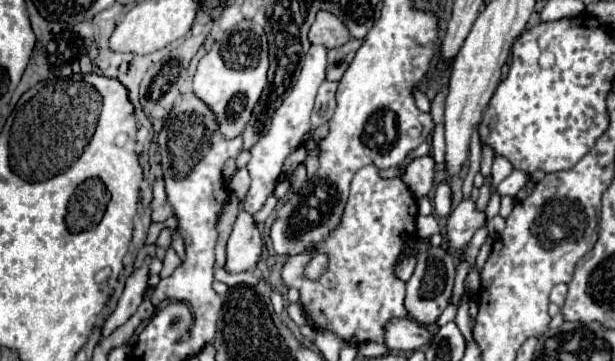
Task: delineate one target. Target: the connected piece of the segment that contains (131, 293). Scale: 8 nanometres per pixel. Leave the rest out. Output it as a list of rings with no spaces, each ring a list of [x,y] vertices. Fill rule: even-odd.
[[[146,256],[144,264],[126,280],[124,294],[118,300],[118,306],[112,312],[112,316],[106,320],[106,324],[102,328],[102,336],[108,336],[112,330],[116,330],[118,326],[122,326],[136,312],[136,308],[140,306],[140,302],[144,298],[144,290],[148,288],[148,278],[150,278],[148,264],[151,263],[152,259],[150,256]]]

